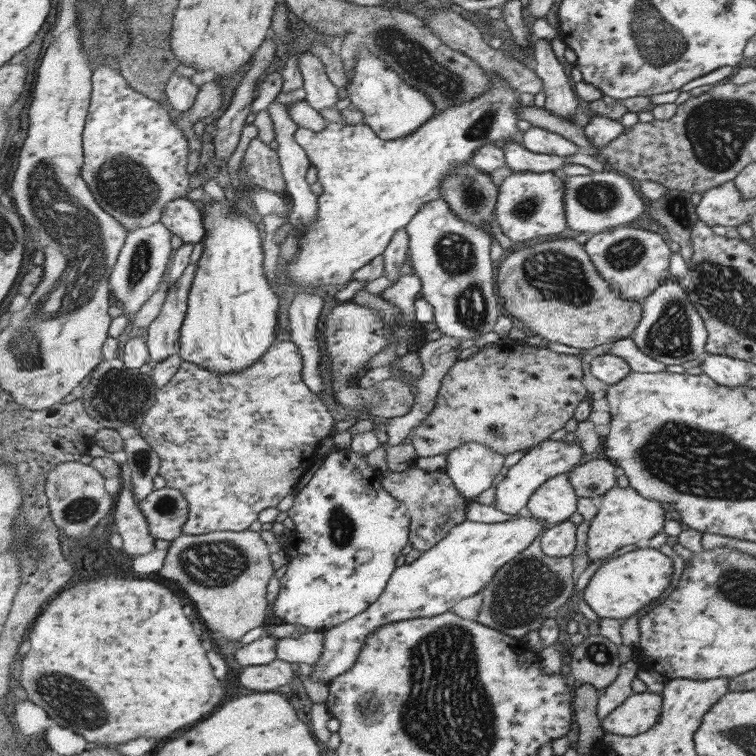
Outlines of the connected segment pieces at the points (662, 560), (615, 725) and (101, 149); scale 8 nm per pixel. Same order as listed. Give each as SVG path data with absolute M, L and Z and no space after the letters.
M643 544L602 564L580 595L600 618L624 620L645 609L659 596L663 596L663 592L673 582L673 574L675 568L672 557L665 556L659 549L649 548Z
M634 693L602 721L603 730L626 737L639 736L659 723L663 709L662 694Z
M101 65L94 70L92 83L92 104L84 130L84 180L96 196L96 202L129 232L147 228L162 219L169 202L187 197L191 184L187 160L189 154L195 152L190 149L185 133L174 123L161 102L137 90L120 69L117 71L108 65Z

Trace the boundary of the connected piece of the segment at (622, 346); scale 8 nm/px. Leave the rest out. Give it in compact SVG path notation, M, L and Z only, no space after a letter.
M632 337L618 340L616 344L608 349L609 354L622 356L630 365L633 371L643 373L663 372L667 370L667 365L655 360L648 354L645 354L638 346Z

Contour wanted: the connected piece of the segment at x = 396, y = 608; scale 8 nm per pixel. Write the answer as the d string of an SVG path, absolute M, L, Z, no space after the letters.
M527 511L503 522L488 524L467 520L457 525L415 562L397 567L381 598L364 613L339 626L324 629L325 651L313 667L311 678L314 682L329 686L335 678L349 672L361 658L368 636L380 626L412 618L439 616L451 611L460 600L480 593L501 568L525 552L549 526Z

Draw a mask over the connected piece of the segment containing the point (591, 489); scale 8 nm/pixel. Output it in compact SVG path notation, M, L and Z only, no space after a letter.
M607 458L593 459L581 463L569 473L569 480L577 496L593 498L607 494L617 487L617 468Z

